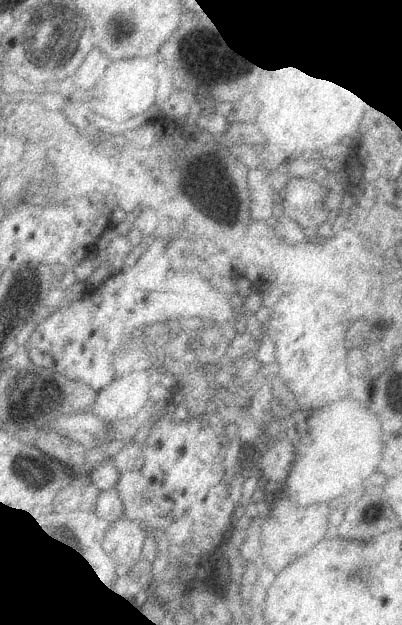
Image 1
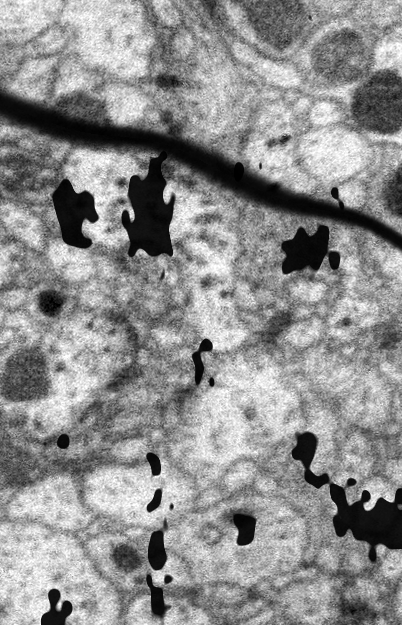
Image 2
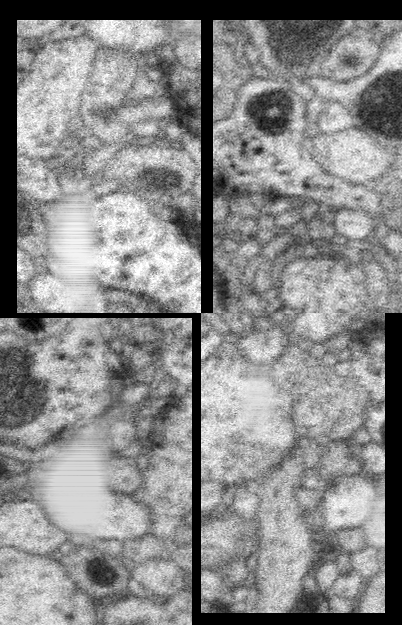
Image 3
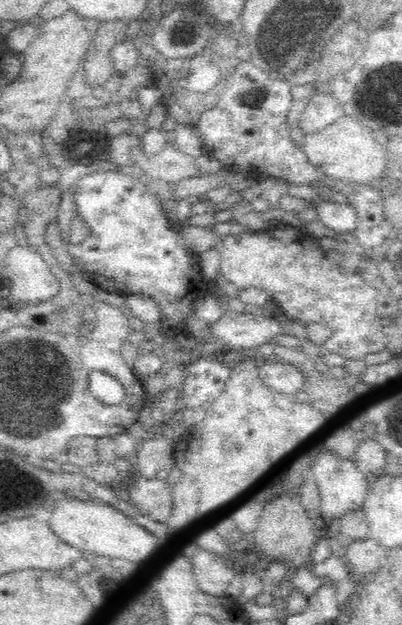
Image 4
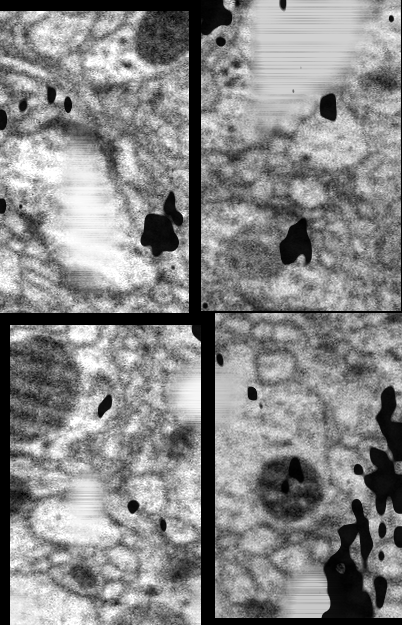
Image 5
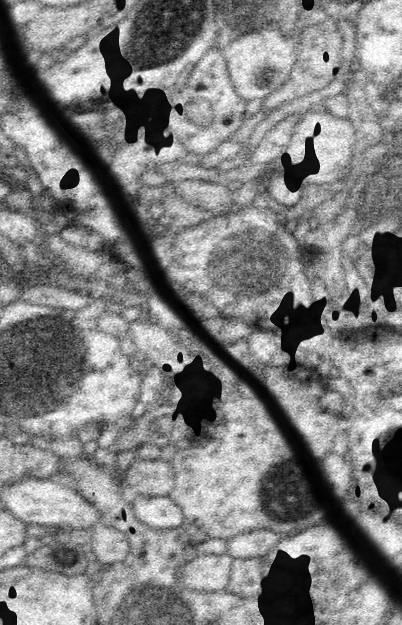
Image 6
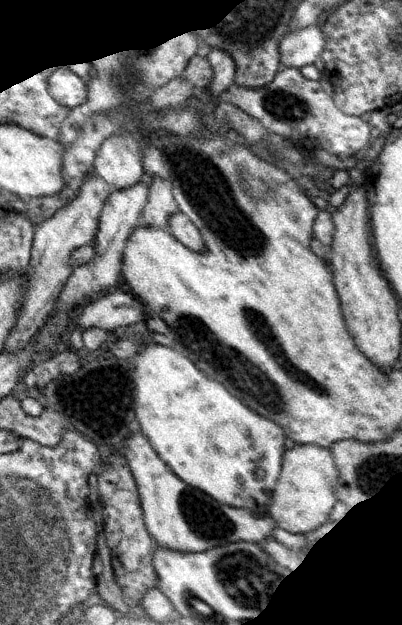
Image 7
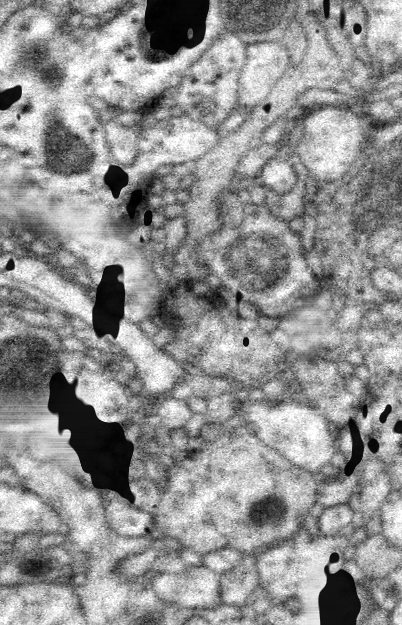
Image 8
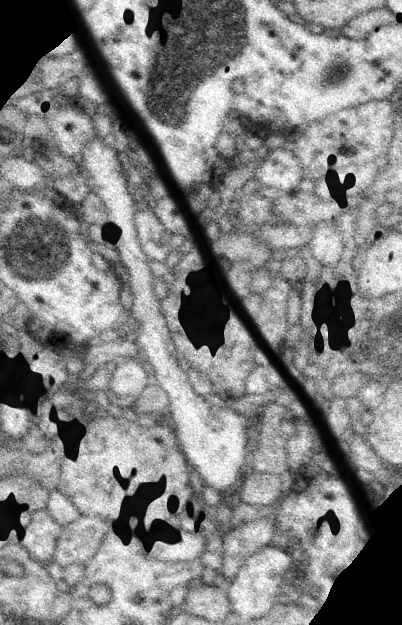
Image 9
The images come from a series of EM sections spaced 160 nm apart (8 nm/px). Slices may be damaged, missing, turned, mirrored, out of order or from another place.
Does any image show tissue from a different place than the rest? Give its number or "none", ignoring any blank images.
7

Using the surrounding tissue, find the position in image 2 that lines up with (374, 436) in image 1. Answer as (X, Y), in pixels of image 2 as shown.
(198, 514)

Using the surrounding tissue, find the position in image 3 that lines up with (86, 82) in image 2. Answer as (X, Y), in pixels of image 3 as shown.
(111, 77)

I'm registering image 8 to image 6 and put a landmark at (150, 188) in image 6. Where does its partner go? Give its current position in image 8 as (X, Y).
(171, 174)

